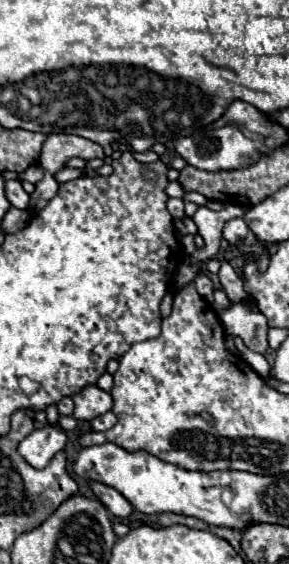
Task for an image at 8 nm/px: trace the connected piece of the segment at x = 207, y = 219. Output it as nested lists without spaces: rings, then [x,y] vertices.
[[[225,205],[221,211],[211,211],[207,207],[199,207],[197,213],[193,215],[193,221],[195,221],[197,229],[199,229],[199,235],[205,239],[205,235],[221,235],[223,225],[229,219],[243,217],[245,211],[247,209],[241,207],[241,205]]]

